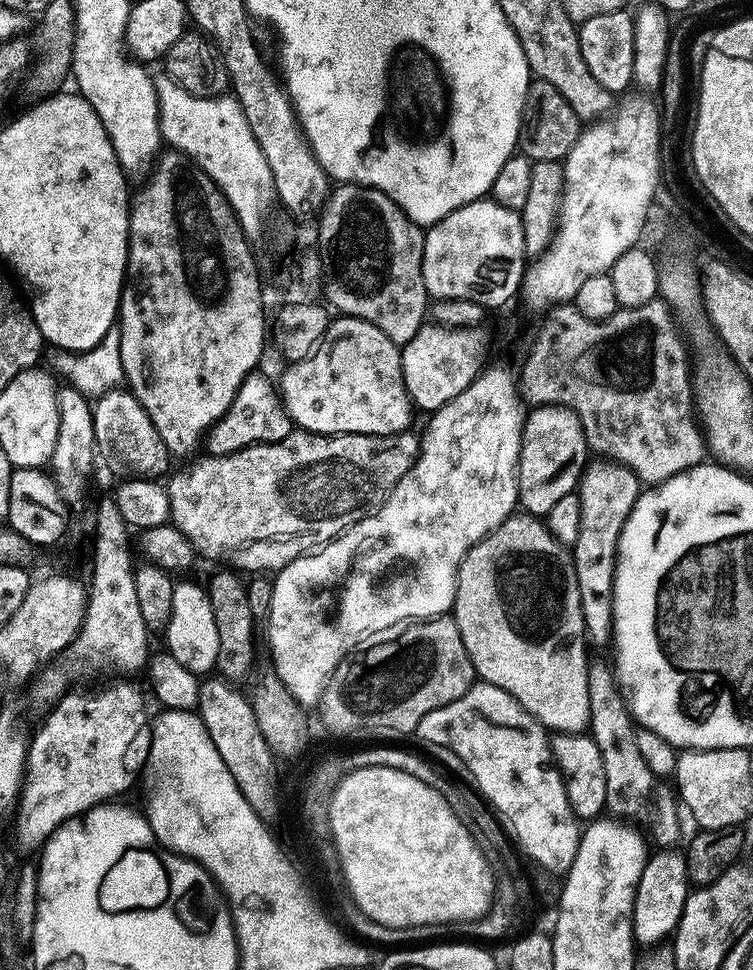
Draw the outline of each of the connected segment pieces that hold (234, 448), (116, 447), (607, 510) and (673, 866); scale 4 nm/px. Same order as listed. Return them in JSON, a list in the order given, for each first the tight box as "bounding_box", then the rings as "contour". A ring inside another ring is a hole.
[{"bounding_box":[206,370,292,456],"contour":[[[260,370],[249,372],[240,383],[240,389],[232,400],[221,420],[216,421],[206,433],[207,451],[214,456],[230,456],[252,444],[273,444],[276,440],[286,438],[292,424],[278,397],[275,385],[260,373]]]},{"bounding_box":[93,388,172,480],"contour":[[[115,388],[105,392],[93,405],[93,420],[97,455],[99,459],[101,456],[114,475],[120,476],[119,479],[156,480],[172,463],[172,457],[166,450],[161,435],[131,391]]]},{"bounding_box":[571,466,642,644],"contour":[[[608,466],[612,468],[585,467],[578,485],[578,495],[582,506],[582,518],[576,543],[571,545],[572,561],[578,574],[578,594],[582,598],[582,614],[584,615],[584,631],[587,639],[596,644],[604,644],[613,639],[612,635],[612,599],[614,598],[614,586],[616,585],[616,553],[620,546],[620,535],[624,529],[624,523],[635,506],[636,500],[641,494],[642,486],[633,472],[629,472],[620,466]]]},{"bounding_box":[630,850,690,946],"contour":[[[660,850],[657,853],[645,868],[639,869],[640,881],[634,885],[630,931],[637,945],[656,946],[675,933],[690,891],[688,867],[684,864],[683,855],[676,850]]]}]

